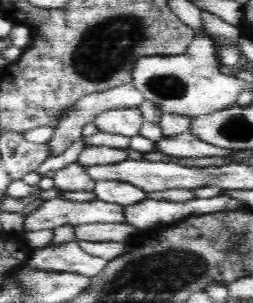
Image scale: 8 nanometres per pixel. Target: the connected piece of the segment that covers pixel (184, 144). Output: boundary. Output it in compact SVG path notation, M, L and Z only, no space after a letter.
M188 130L176 137L163 135L156 142L156 151L174 157L226 157L236 150L207 144Z

